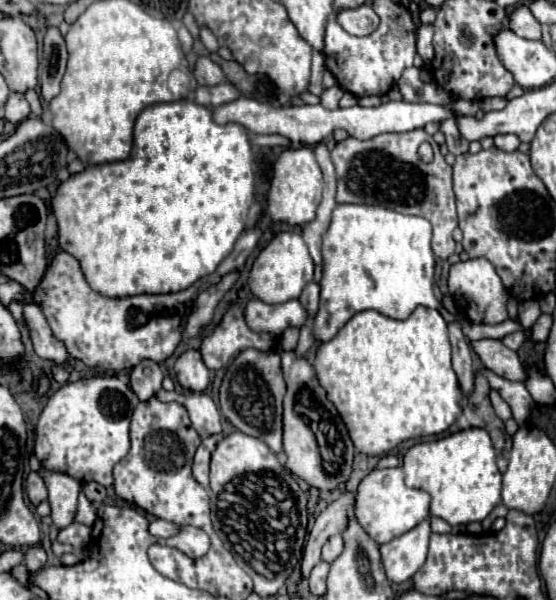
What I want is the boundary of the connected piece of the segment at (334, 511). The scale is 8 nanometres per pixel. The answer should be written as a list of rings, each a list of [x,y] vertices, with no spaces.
[[[345,491],[339,499],[335,499],[333,503],[329,503],[323,513],[317,517],[307,545],[305,545],[305,555],[303,555],[303,563],[301,563],[301,571],[303,575],[309,575],[309,571],[313,569],[313,565],[321,559],[321,547],[323,543],[337,535],[343,533],[349,525],[349,519],[355,517],[355,491]]]

